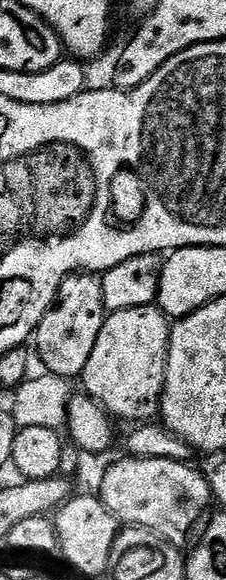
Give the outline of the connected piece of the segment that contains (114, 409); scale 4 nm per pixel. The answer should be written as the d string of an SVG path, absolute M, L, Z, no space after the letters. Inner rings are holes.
M156 305L130 307L126 311L108 313L102 323L102 331L98 331L98 343L94 343L94 351L90 354L82 374L83 392L104 406L113 418L136 421L132 423L151 422L160 412L171 334L170 318Z

